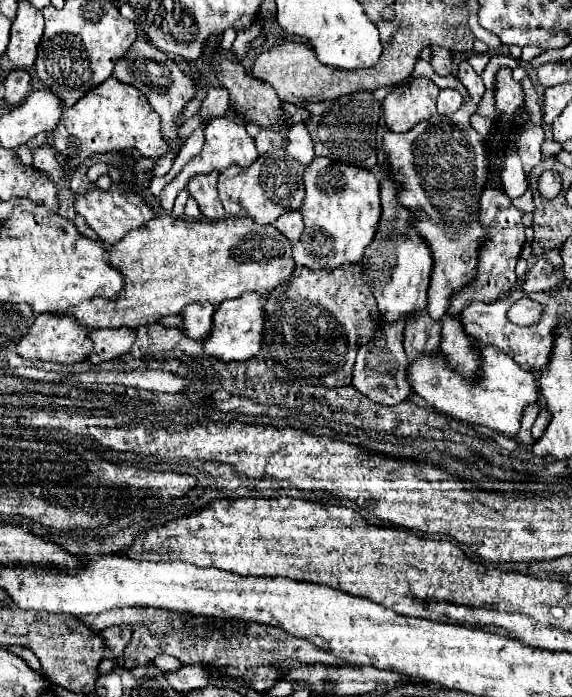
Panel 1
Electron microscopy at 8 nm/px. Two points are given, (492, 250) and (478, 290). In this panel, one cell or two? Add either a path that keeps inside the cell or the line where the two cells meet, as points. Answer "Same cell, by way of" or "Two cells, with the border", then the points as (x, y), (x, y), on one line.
Same cell, by way of (485, 270)

